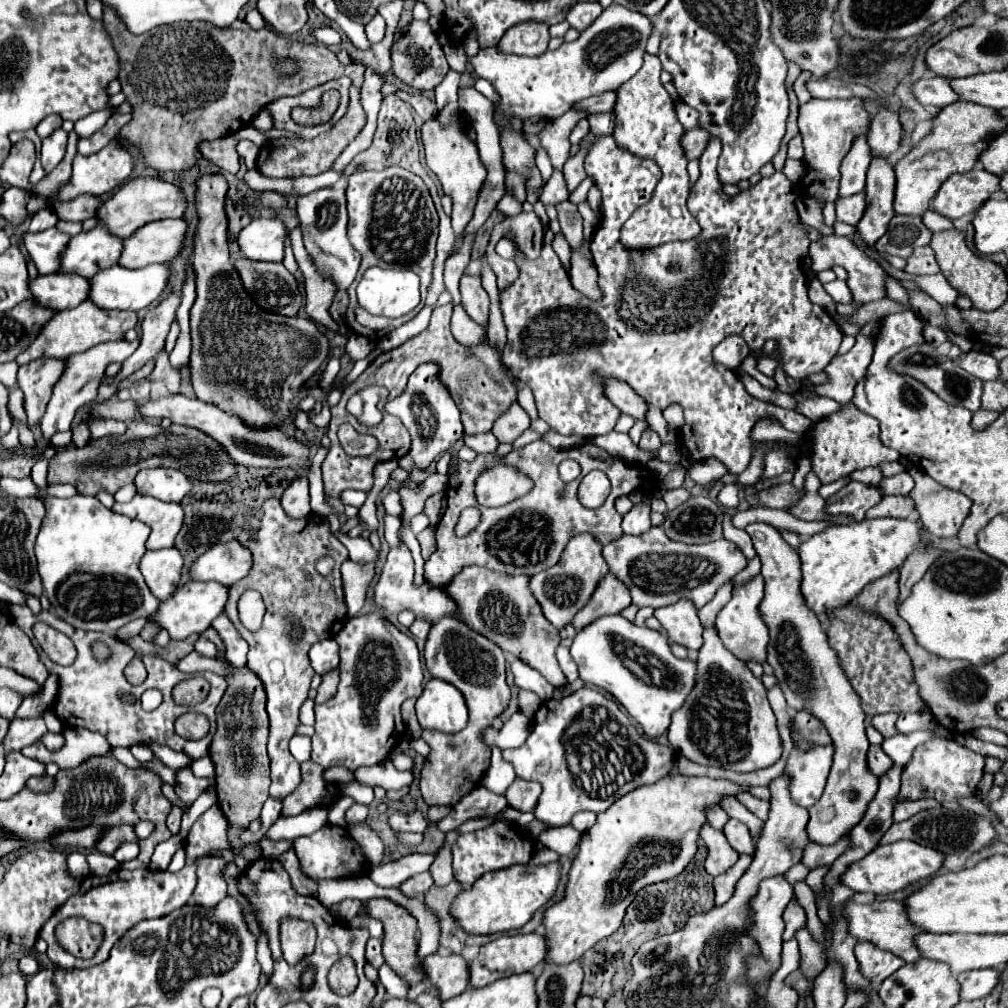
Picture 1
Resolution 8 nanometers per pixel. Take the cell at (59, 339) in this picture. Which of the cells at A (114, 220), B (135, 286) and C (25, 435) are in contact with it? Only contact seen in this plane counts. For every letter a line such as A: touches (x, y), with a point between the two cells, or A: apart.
A: apart
B: touches (110, 309)
C: apart

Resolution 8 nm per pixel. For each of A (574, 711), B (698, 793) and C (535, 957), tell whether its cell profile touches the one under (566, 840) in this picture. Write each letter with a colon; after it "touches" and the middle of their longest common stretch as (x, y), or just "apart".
A: touches (559, 826)
B: touches (577, 845)
C: apart

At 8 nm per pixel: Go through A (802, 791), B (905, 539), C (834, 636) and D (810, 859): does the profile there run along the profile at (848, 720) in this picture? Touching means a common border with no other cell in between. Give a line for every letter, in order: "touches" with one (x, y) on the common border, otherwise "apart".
A: touches (827, 777)
B: touches (800, 587)
C: touches (844, 674)
D: touches (827, 845)

